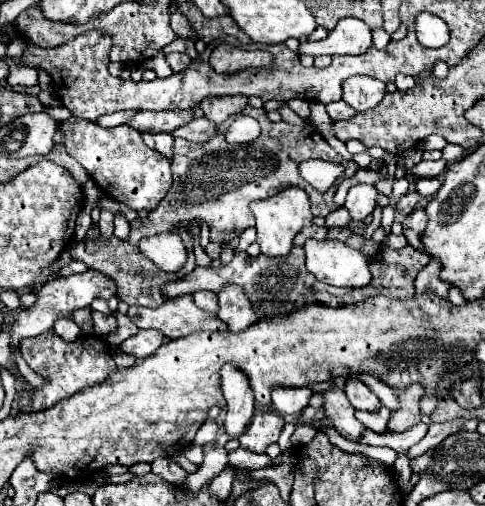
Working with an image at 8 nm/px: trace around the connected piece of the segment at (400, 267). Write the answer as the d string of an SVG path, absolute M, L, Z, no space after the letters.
M384 247L384 251L370 259L370 273L372 273L372 281L362 287L362 289L354 289L352 293L346 293L342 297L334 297L334 295L328 295L328 293L318 293L316 295L316 303L320 305L326 305L326 307L338 307L338 305L354 305L354 303L360 303L368 297L376 297L376 293L380 295L386 295L390 299L408 299L414 295L414 279L418 275L418 271L428 265L430 257L424 255L422 251L414 249L414 247L402 247L402 249L390 249L390 247Z

